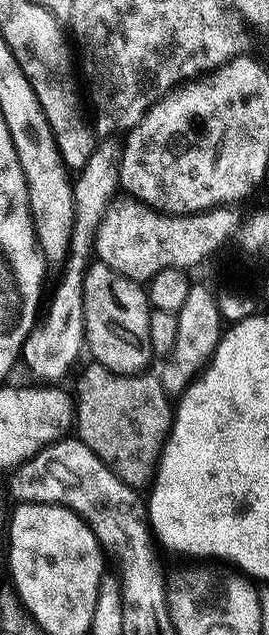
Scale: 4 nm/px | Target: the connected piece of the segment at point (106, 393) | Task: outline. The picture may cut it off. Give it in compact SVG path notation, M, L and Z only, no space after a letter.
M89 363L75 392L76 440L83 442L118 480L138 491L152 482L171 424L171 405L165 402L168 400L143 378L112 373L102 365Z

